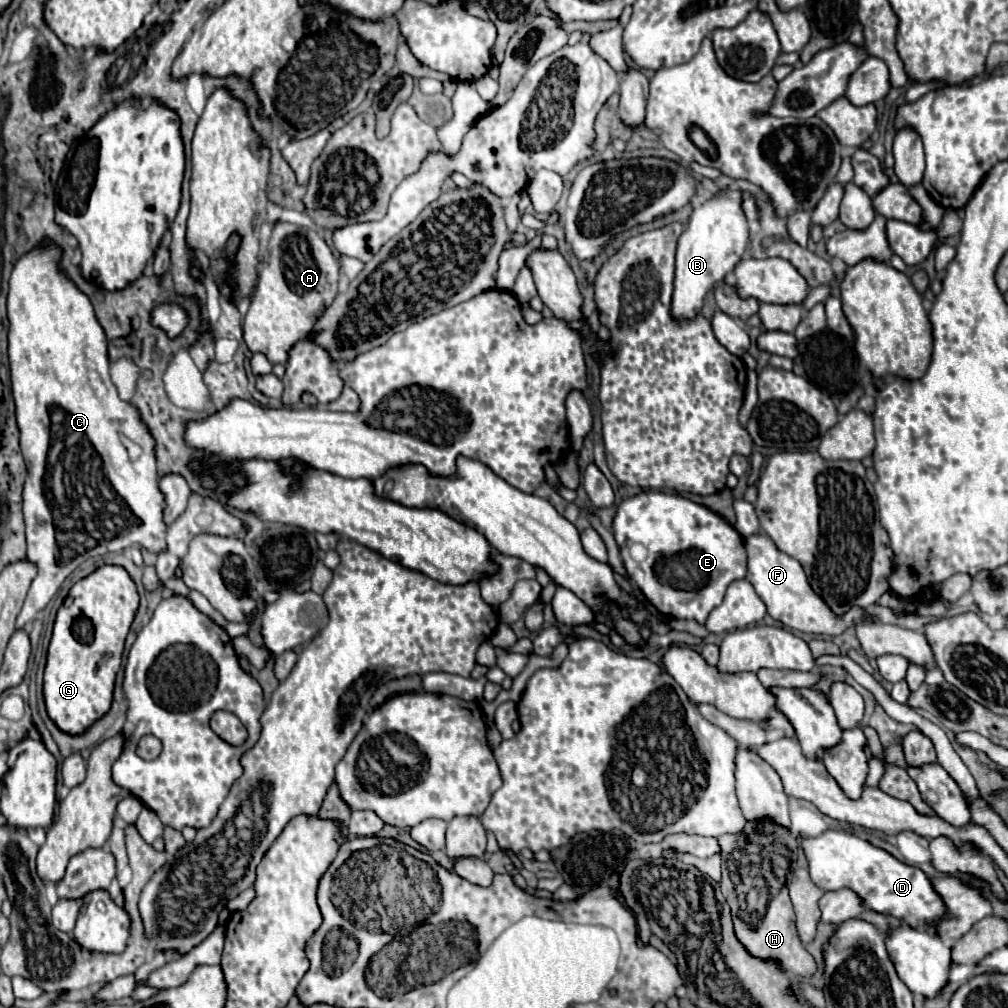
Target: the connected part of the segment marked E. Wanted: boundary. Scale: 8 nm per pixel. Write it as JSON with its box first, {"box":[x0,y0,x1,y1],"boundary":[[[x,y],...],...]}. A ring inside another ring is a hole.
{"box":[612,491,746,625],"boundary":[[[648,491],[624,499],[616,511],[612,533],[634,585],[670,619],[692,619],[706,625],[706,617],[722,603],[728,585],[746,577],[744,539],[734,525],[678,493]],[[634,545],[642,547],[638,559],[630,553]]]}

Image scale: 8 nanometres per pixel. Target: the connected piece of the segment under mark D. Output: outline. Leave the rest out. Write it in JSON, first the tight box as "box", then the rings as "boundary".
{"box":[798,829,944,929],"boundary":[[[834,829],[824,831],[818,837],[800,835],[798,839],[808,861],[810,879],[820,889],[828,891],[850,887],[866,901],[868,909],[878,913],[890,913],[902,923],[916,929],[924,929],[928,923],[934,923],[940,915],[944,915],[944,903],[934,891],[928,875],[924,875],[918,867],[900,863],[884,849],[878,849],[852,833],[842,833]]]}

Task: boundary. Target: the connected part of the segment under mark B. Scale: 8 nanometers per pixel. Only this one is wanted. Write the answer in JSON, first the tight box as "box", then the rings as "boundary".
{"box":[670,189,748,321],"boundary":[[[728,189],[692,211],[688,227],[678,239],[676,251],[676,279],[670,311],[674,321],[692,321],[698,317],[708,291],[712,291],[716,283],[724,281],[724,277],[734,271],[734,265],[738,265],[746,251],[746,243],[748,223],[740,209],[740,191]]]}

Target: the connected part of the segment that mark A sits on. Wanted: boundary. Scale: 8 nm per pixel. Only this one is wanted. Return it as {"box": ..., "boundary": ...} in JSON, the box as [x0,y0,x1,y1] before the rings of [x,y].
{"box":[244,223,340,363],"boundary":[[[276,223],[272,229],[272,237],[268,247],[262,255],[262,269],[258,287],[252,299],[252,305],[244,317],[244,341],[252,353],[264,353],[270,363],[286,363],[288,349],[298,341],[306,339],[312,331],[318,317],[332,305],[338,293],[338,279],[340,279],[340,265],[332,255],[330,247],[318,237],[314,229],[298,227],[292,223]]]}

